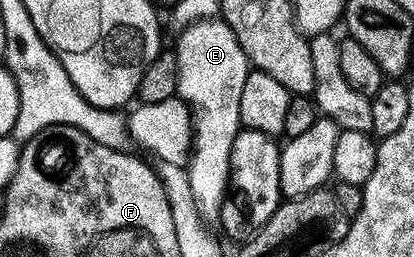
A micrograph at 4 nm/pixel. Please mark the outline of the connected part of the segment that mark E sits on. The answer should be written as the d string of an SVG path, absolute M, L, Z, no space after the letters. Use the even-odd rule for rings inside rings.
M224 19L193 22L176 39L177 96L189 106L193 119L193 152L187 166L189 193L203 216L216 218L226 204L225 192L228 194L231 189L231 143L242 128L239 98L251 66Z

